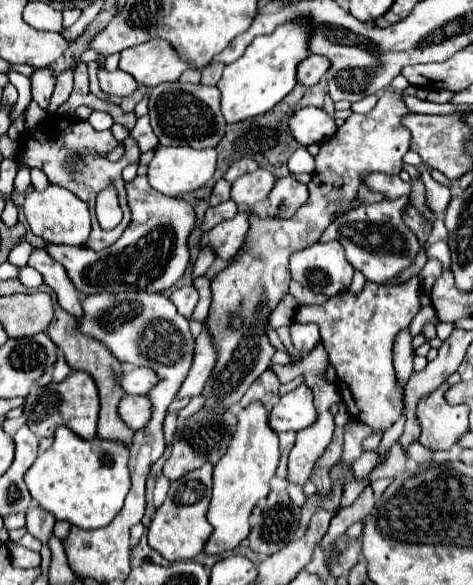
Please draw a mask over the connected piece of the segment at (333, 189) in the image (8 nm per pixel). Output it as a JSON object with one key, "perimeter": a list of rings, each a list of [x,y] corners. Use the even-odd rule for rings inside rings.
{"perimeter":[[[385,91],[375,109],[371,113],[359,115],[353,113],[335,135],[321,143],[319,155],[315,157],[315,171],[307,185],[309,199],[307,203],[291,217],[291,219],[261,219],[257,215],[251,217],[251,231],[247,235],[247,245],[243,251],[211,281],[213,303],[209,311],[209,329],[213,335],[213,343],[219,351],[217,365],[203,389],[207,397],[205,407],[229,407],[239,403],[249,385],[271,365],[271,357],[275,353],[269,343],[265,329],[267,317],[271,309],[277,305],[283,293],[289,289],[289,255],[299,251],[301,247],[313,245],[325,227],[331,223],[333,215],[345,207],[357,193],[359,185],[363,185],[363,177],[367,173],[387,173],[397,175],[403,165],[403,155],[409,151],[409,131],[401,125],[403,113],[407,113],[407,105],[403,103],[399,93]],[[239,313],[243,319],[241,329],[231,329],[229,315]]]}

